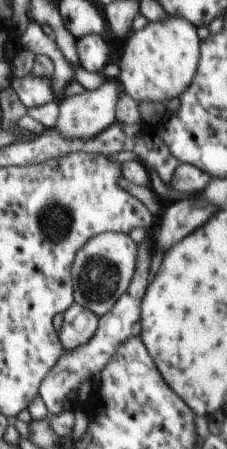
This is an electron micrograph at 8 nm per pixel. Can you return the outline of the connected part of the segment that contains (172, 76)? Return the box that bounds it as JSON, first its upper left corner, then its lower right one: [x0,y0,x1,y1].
[117,16,201,102]

